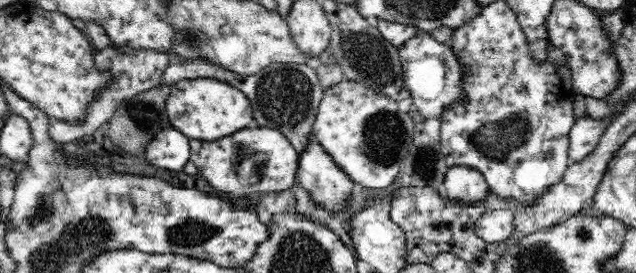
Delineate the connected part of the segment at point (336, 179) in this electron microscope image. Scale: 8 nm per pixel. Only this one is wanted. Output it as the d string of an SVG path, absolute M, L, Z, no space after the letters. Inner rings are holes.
M314 136L308 149L299 153L296 183L310 192L310 198L330 211L340 211L351 198L353 181L326 153Z

